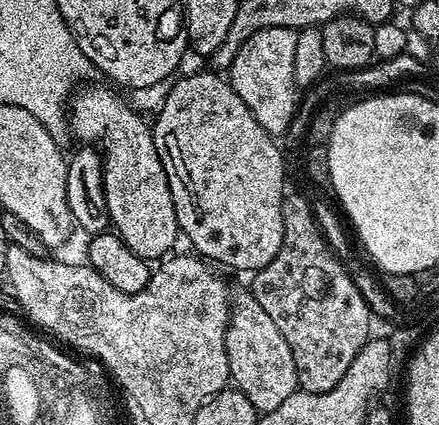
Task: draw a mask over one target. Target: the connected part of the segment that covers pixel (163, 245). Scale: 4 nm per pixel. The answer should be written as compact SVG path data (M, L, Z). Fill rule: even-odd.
M86 90L82 94L75 95L76 100L70 104L70 128L78 134L89 134L96 138L99 134L104 134L104 138L116 149L116 154L120 157L120 186L124 189L124 203L116 206L110 214L110 226L120 239L137 254L139 258L145 260L160 260L169 253L168 249L176 242L176 234L181 233L180 225L174 212L174 200L170 192L168 177L164 171L164 165L160 159L160 149L156 147L156 140L153 131L116 95L108 90Z

